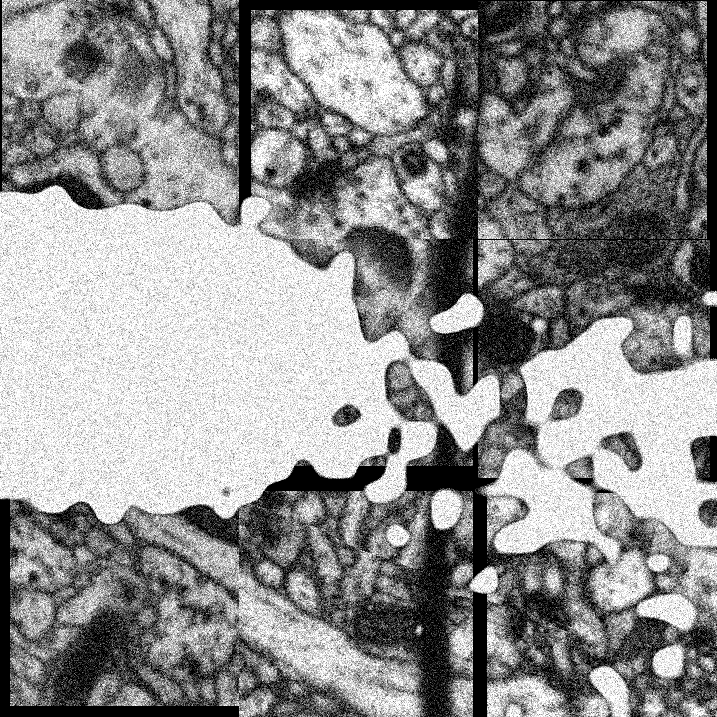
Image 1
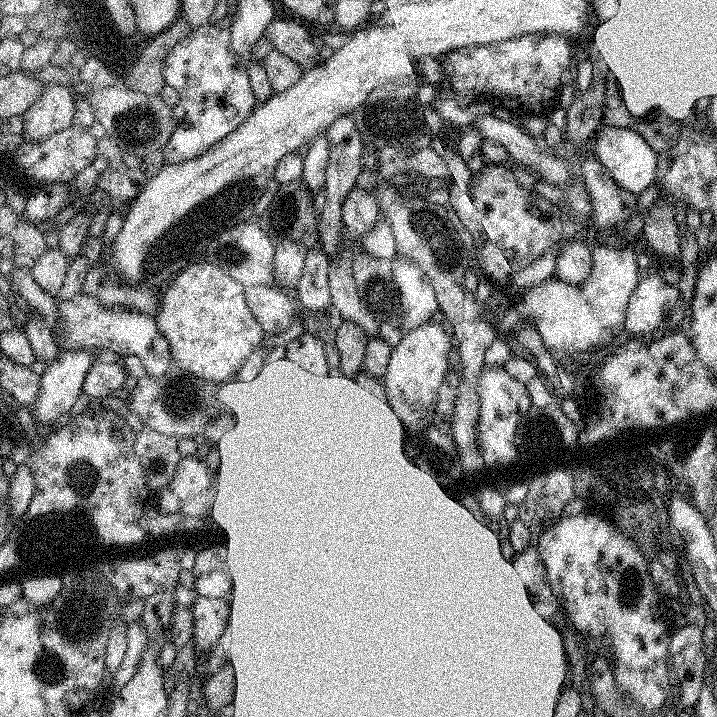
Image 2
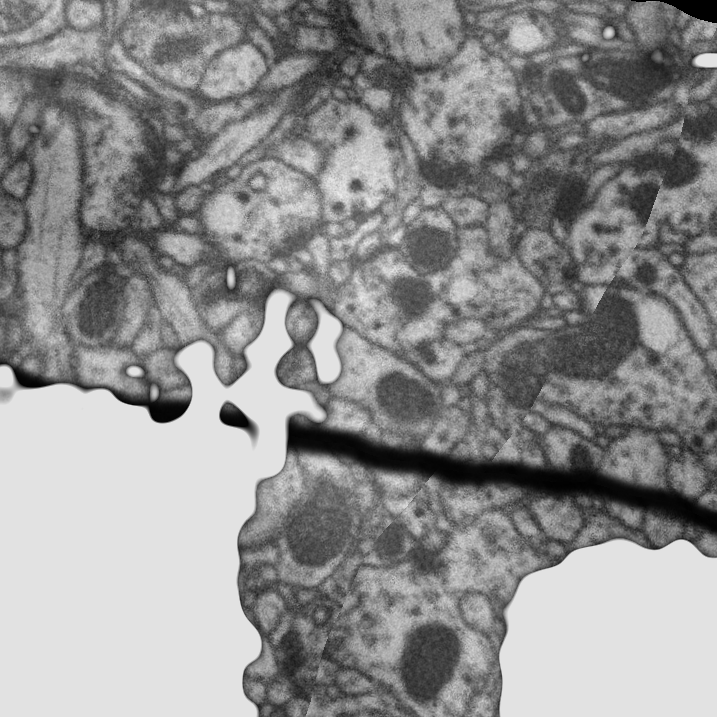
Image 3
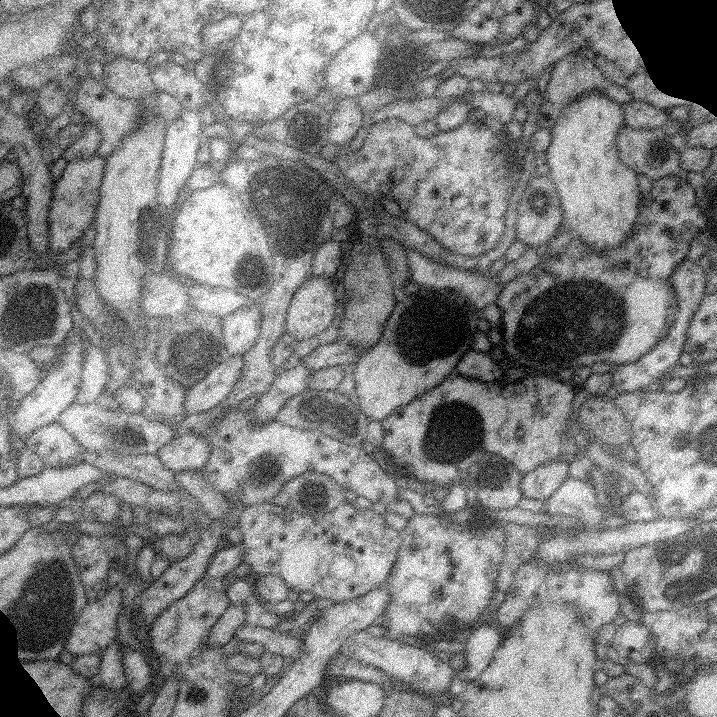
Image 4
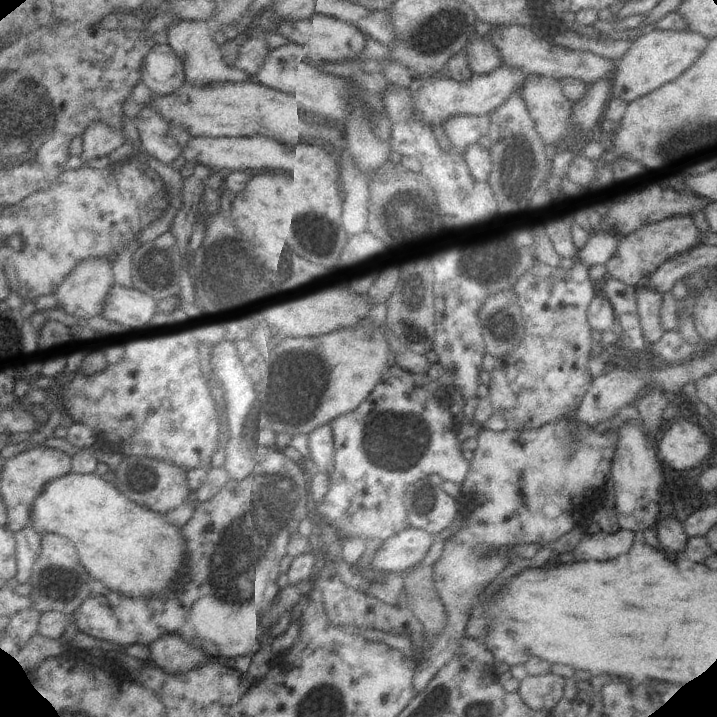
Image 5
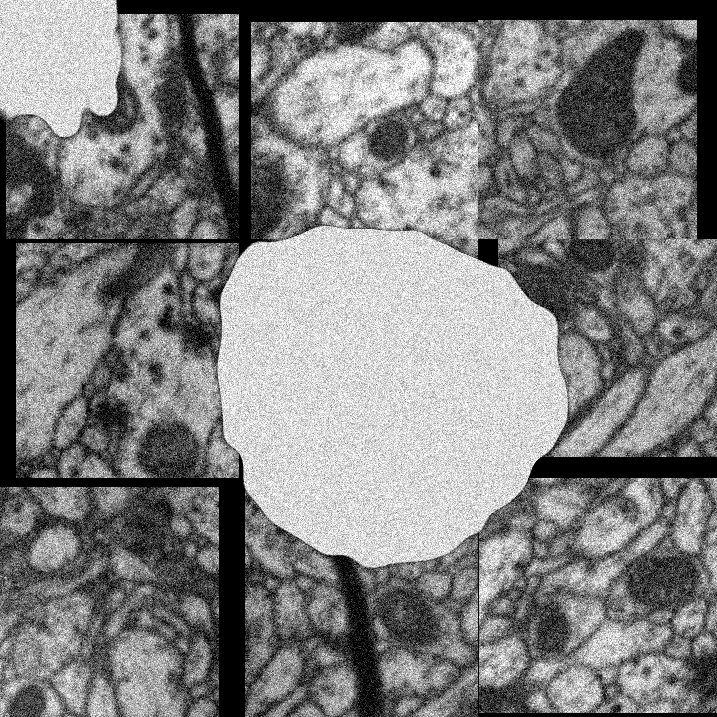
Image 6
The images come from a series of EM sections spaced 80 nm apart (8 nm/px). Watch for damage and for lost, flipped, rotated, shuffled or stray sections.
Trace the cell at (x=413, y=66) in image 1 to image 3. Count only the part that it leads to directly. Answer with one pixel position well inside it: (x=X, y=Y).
(x=689, y=475)

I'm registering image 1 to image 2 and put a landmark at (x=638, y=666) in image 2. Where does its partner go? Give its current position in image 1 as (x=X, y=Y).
(x=636, y=67)

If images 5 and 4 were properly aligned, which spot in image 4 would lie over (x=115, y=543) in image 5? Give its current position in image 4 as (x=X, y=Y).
(x=606, y=192)

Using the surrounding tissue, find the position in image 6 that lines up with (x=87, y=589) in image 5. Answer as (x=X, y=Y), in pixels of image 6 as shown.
(x=338, y=35)

